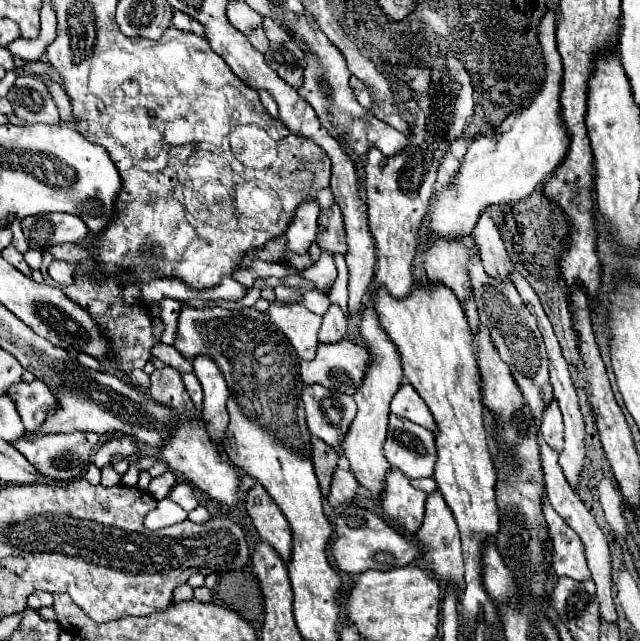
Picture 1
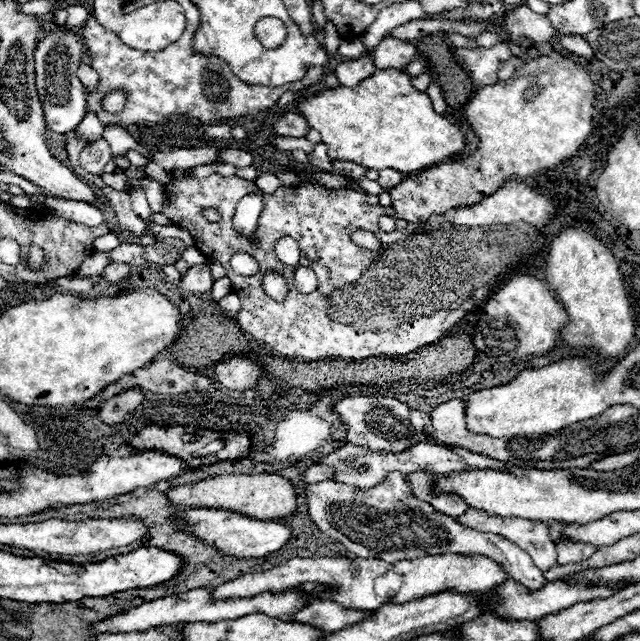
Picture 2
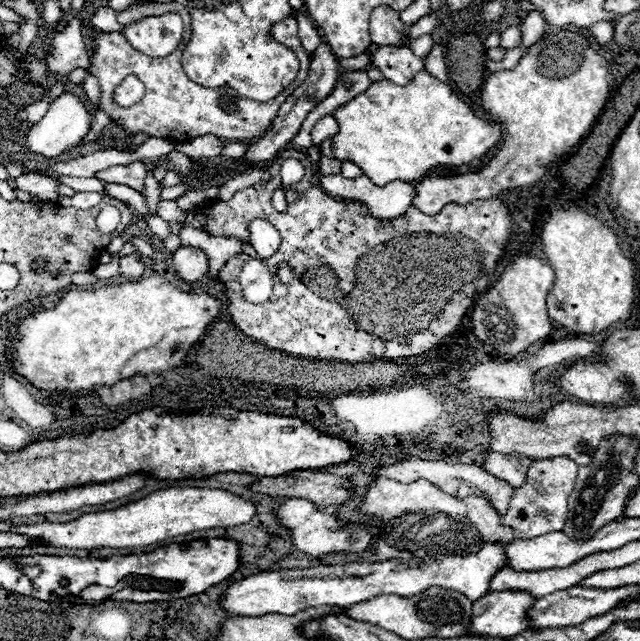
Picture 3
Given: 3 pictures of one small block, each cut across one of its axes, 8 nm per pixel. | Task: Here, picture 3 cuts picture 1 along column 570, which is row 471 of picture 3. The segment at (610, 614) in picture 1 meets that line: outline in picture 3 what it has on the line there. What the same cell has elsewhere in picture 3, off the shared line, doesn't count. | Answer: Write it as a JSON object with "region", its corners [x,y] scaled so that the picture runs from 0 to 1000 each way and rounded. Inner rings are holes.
{"region":[[[766,705],[756,730],[766,739],[772,739],[775,746],[784,746],[800,758],[816,758],[816,755],[822,755],[822,739],[831,724],[834,724],[834,718],[822,715],[822,711],[797,711],[797,708]]]}

